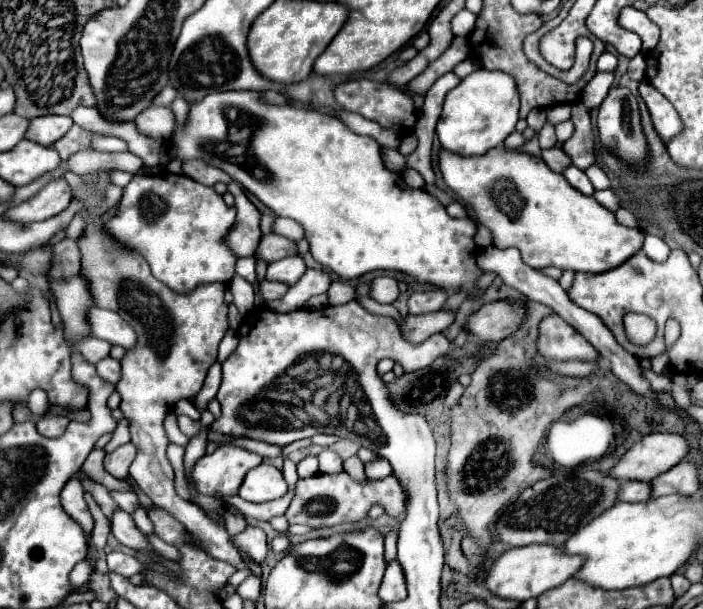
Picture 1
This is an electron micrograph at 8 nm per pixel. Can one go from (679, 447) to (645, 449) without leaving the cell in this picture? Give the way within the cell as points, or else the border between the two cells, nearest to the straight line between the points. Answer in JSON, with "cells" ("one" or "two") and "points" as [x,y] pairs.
{"cells":"one","points":[[654,456]]}

